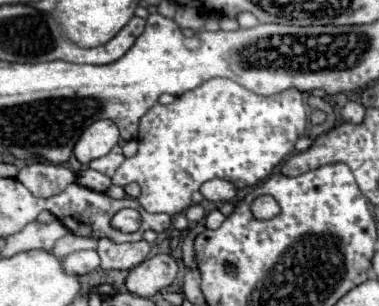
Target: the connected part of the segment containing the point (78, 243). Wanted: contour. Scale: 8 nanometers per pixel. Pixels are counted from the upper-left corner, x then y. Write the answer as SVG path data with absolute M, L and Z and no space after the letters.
M68 233L68 235L64 235L62 239L58 239L58 241L56 241L56 245L54 245L52 253L54 253L58 259L62 259L62 257L66 257L66 255L74 253L74 251L82 251L82 249L96 249L96 245L98 245L98 241L96 241L96 239L76 237L76 235Z

